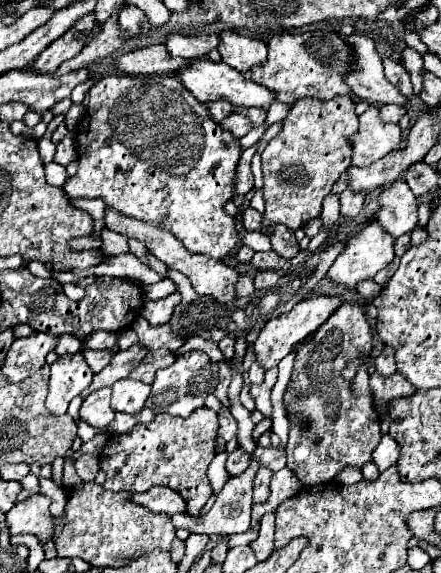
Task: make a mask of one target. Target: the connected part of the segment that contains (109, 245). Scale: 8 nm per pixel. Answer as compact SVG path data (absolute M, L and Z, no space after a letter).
M104 228L100 237L102 240L100 252L104 257L117 256L129 252L125 236Z

